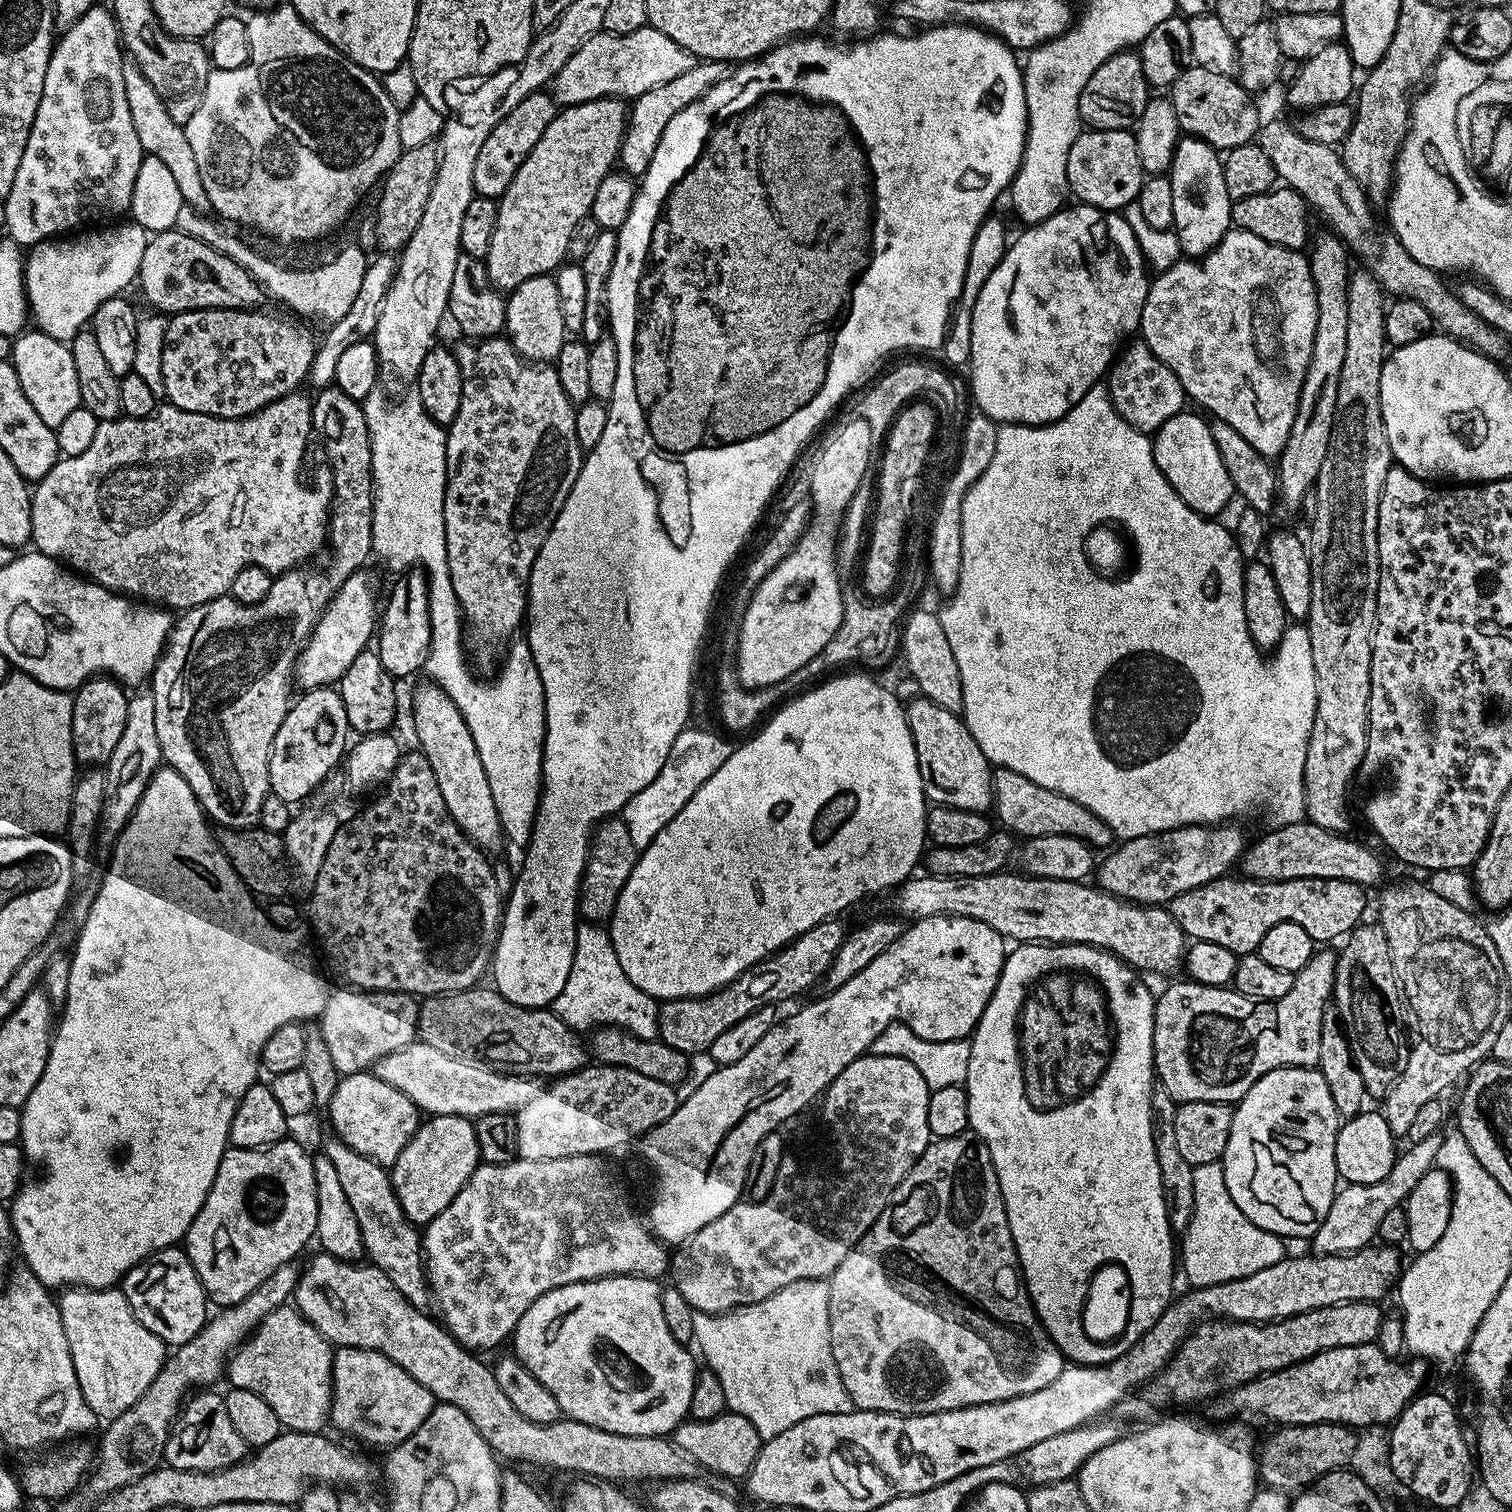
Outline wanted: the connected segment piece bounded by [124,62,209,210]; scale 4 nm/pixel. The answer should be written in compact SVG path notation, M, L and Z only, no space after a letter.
M135 62L124 65L124 81L126 82L126 102L130 102L130 118L134 118L134 130L138 130L138 142L142 142L145 153L160 158L163 165L171 171L184 203L204 210L209 207L206 186L202 186L202 174L198 171L198 161L194 159L194 149L190 147L190 138L186 138L184 125L174 122L166 110L165 103L158 96L158 90L150 84L150 78L142 74Z

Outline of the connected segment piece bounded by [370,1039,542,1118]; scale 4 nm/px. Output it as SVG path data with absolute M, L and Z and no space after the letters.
M417 1039L394 1054L386 1054L370 1069L373 1076L382 1078L386 1086L402 1090L410 1102L428 1116L467 1116L475 1118L486 1114L515 1114L530 1098L542 1091L539 1079L526 1076L510 1076L494 1068L471 1060L459 1060L450 1054L442 1054L434 1046Z

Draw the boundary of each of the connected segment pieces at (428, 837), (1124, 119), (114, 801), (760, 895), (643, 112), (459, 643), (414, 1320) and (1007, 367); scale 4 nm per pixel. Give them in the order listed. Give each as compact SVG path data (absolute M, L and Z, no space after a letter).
M423 754L415 755L405 755L401 759L388 783L383 785L379 793L381 796L373 804L366 805L349 824L341 823L334 834L334 842L330 842L330 850L326 850L322 870L318 870L318 878L310 885L312 901L308 908L312 911L312 928L324 947L324 956L328 959L329 966L341 980L341 985L349 989L360 989L361 992L405 992L407 996L427 998L443 996L449 992L465 992L481 983L480 975L489 971L502 923L502 890L496 881L493 865L488 865L488 860L484 857L487 855L461 832L454 818L450 818L450 810L446 810L446 802L442 802L442 790L438 790L438 778L434 778L430 762L426 762Z
M1139 51L1116 52L1110 58L1106 58L1106 62L1102 62L1102 66L1098 66L1094 74L1090 74L1090 82L1082 86L1080 119L1089 129L1131 129L1139 121L1142 110L1146 110L1149 99L1150 89Z
M140 686L129 695L126 706L126 726L122 729L122 739L119 740L118 746L114 746L114 754L110 754L104 772L104 805L98 833L101 845L115 845L120 832L130 822L150 778L161 764L158 729L154 719L154 694L151 687Z
M860 672L827 680L808 690L813 692L805 691L777 707L767 721L769 724L765 723L752 734L757 736L749 735L749 740L741 748L740 745L733 747L730 758L722 762L722 767L711 778L706 778L698 794L694 794L694 798L690 798L690 802L686 802L686 806L682 806L682 810L678 810L673 820L660 831L658 838L654 838L654 842L639 853L626 886L622 886L622 894L618 894L618 906L614 906L607 930L612 935L614 954L618 954L622 970L626 970L626 978L630 978L638 990L653 1000L689 1000L692 996L708 996L717 992L750 970L750 966L774 956L794 938L818 926L818 922L839 917L844 914L840 912L871 892L895 889L917 871L916 863L921 863L926 852L924 827L928 814L922 774L918 770L918 754L914 750L905 705L902 700L900 704L899 698L890 689L883 688L878 681Z
M705 60L690 66L686 74L678 74L678 78L670 78L670 82L662 82L662 86L654 86L646 90L646 94L635 97L630 104L628 126L624 133L624 141L620 143L618 164L627 175L639 178L648 169L650 158L662 138L662 130L666 130L666 122L678 114L686 106L690 106L706 90L710 90L718 81L725 79L726 64L723 60Z
M377 390L368 395L362 402L364 413L366 414L366 422L368 423L368 433L372 439L372 491L376 493L374 498L374 518L372 519L372 550L378 557L384 559L384 564L388 568L393 568L396 574L403 573L405 570L412 570L419 566L424 575L428 577L428 597L430 598L430 634L432 641L430 642L430 654L428 661L423 666L423 671L428 672L427 679L431 683L437 684L442 691L450 697L454 702L454 706L458 706L458 710L462 714L462 718L466 722L466 726L470 730L470 734L474 738L474 746L478 746L478 758L482 758L482 766L486 770L486 778L490 782L490 794L494 798L494 806L498 810L498 818L503 835L512 844L520 844L519 846L527 845L532 827L534 826L534 818L536 811L540 805L540 793L542 791L542 762L544 761L544 691L542 690L542 678L538 678L538 666L534 666L532 655L530 654L530 646L527 639L516 638L511 641L510 647L507 649L506 655L503 657L502 663L499 665L498 671L491 677L492 680L487 684L487 679L477 678L474 675L473 669L466 663L466 625L460 615L460 603L454 594L454 586L450 582L450 566L446 558L446 530L444 529L444 487L446 486L446 478L448 477L448 463L446 462L446 442L448 437L445 429L441 425L436 424L426 414L426 410L422 406L422 398L415 390L408 390L401 400L387 400L382 394L383 391Z
M327 1254L319 1255L308 1265L303 1265L294 1293L296 1311L302 1313L325 1336L329 1344L341 1348L365 1348L381 1352L383 1356L402 1366L402 1370L406 1370L406 1374L410 1374L414 1382L422 1382L422 1386L426 1386L426 1390L430 1390L430 1394L439 1403L458 1406L458 1410L462 1410L462 1414L466 1414L466 1418L474 1422L478 1434L486 1438L486 1442L501 1461L517 1460L520 1464L537 1464L540 1468L557 1468L560 1472L576 1472L572 1474L609 1482L623 1482L625 1485L636 1484L639 1480L687 1480L693 1475L692 1459L671 1439L662 1436L614 1434L598 1430L594 1426L586 1426L586 1422L567 1418L549 1424L539 1424L530 1422L530 1418L522 1418L522 1414L514 1410L510 1398L502 1394L495 1371L489 1365L487 1368L480 1361L483 1359L479 1355L463 1348L449 1334L443 1323L435 1319L432 1321L427 1311L406 1302L406 1298L398 1294L394 1282L390 1282L390 1278L382 1274L382 1270L367 1262L339 1260Z
M1077 203L1076 208L1065 206L1046 218L1041 224L1025 227L1020 237L1013 239L1004 252L1002 262L986 278L986 286L982 286L982 294L978 294L978 302L974 302L972 329L970 330L970 369L972 368L972 396L983 415L991 420L1006 424L1052 424L1061 420L1078 401L1088 393L1094 385L1105 379L1106 373L1112 367L1121 347L1120 339L1137 331L1140 327L1142 306L1146 302L1146 294L1150 276L1144 273L1146 261L1136 241L1136 235L1131 226L1124 221L1123 215L1116 212L1104 212L1100 208L1092 208L1089 204Z

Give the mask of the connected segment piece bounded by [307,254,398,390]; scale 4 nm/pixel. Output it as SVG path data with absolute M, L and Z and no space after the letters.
M376 254L376 257L373 255L369 259L368 269L363 275L362 286L359 287L350 310L328 328L329 332L325 334L324 340L322 336L316 345L316 353L312 359L312 368L308 372L307 379L309 385L313 384L313 389L327 388L333 383L334 370L338 367L338 357L346 351L346 346L354 346L354 342L367 340L375 333L378 314L382 310L382 302L386 298L386 290L396 277L397 263L397 257L392 254Z

